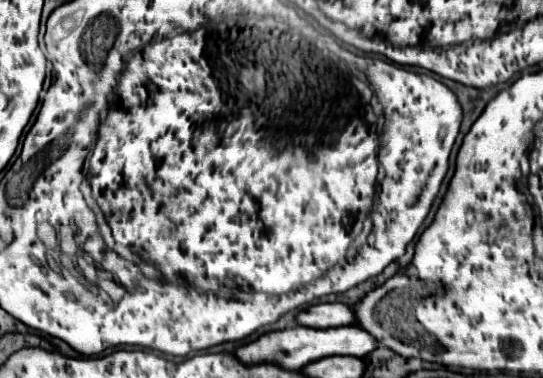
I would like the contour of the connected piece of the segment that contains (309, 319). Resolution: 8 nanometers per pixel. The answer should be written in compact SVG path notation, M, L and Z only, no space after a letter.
M316 304L298 314L298 324L312 328L336 328L356 324L356 312L346 304Z

